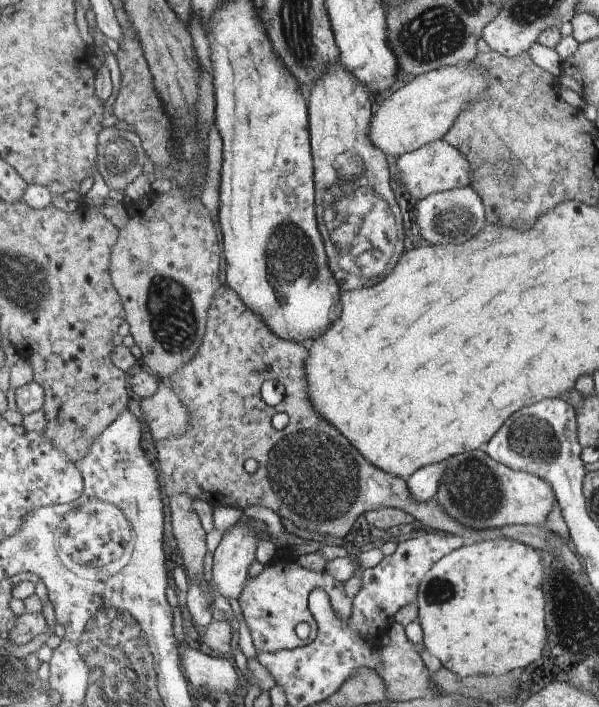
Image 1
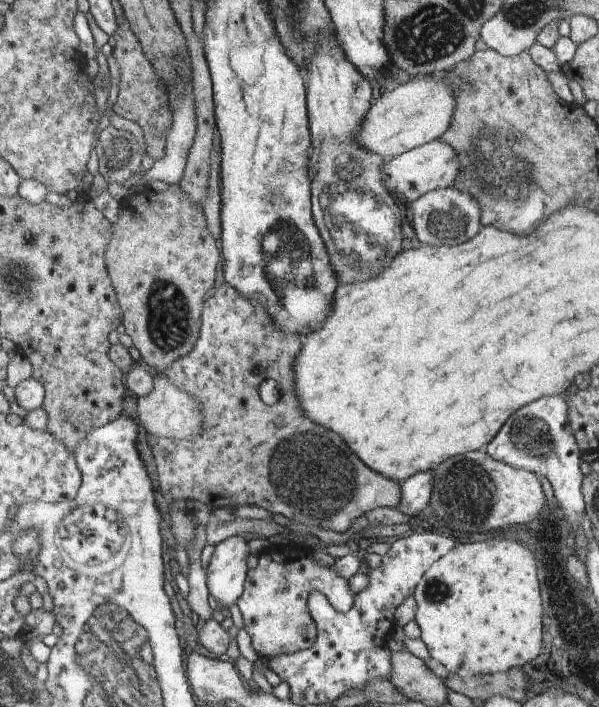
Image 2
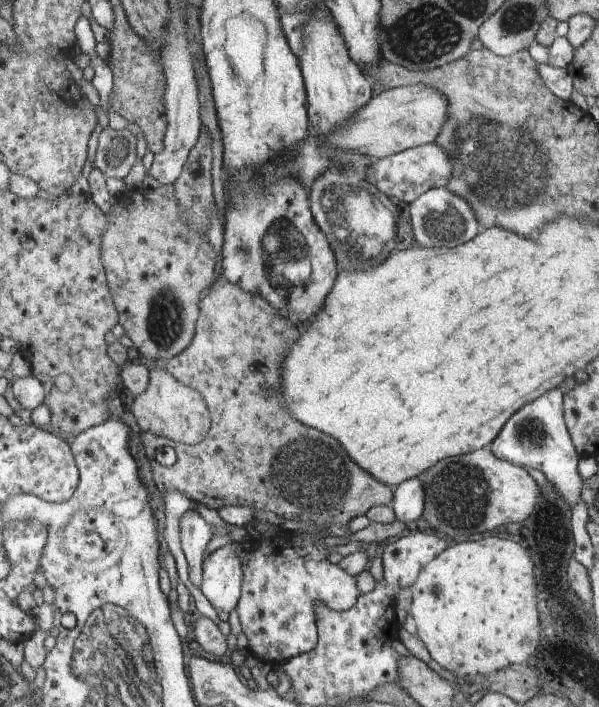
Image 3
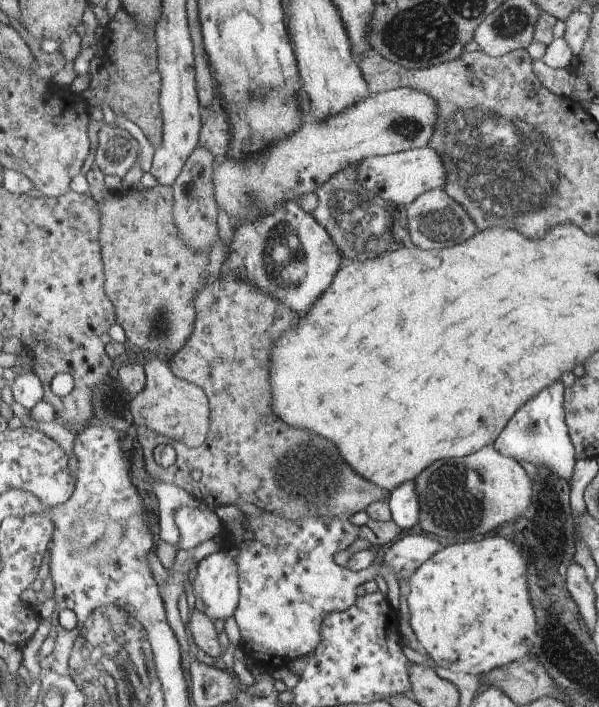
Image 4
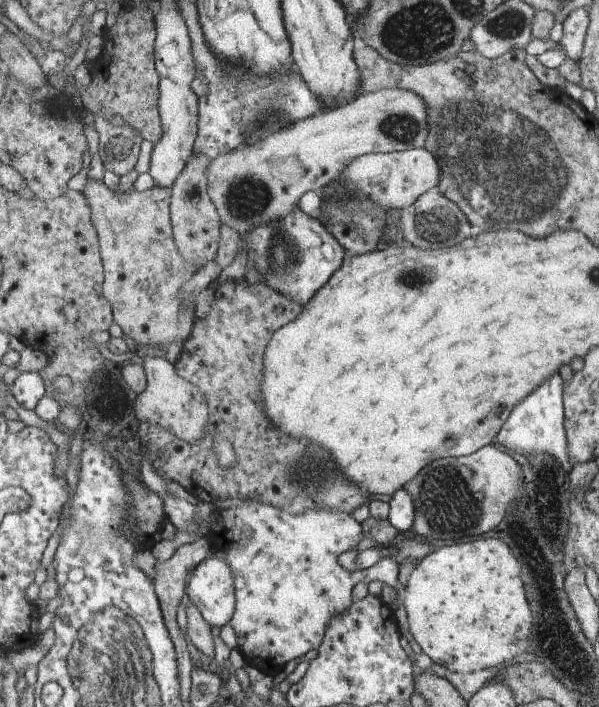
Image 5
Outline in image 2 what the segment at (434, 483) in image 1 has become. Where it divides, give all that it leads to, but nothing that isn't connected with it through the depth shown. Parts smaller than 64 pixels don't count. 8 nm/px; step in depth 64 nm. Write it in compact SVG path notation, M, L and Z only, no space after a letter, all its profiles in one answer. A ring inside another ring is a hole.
M425 470L403 483L403 504L399 506L401 512L419 517L419 514L428 508L435 492L433 476L435 476L433 470Z

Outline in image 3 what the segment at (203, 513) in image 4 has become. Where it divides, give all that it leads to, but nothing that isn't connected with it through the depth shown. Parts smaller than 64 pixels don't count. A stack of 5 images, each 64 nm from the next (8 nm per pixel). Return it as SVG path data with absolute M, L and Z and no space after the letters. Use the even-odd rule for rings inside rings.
M188 506L183 513L180 526L182 546L189 564L189 579L193 586L201 591L205 576L203 552L205 552L207 544L211 542L215 526L211 526L193 506Z

